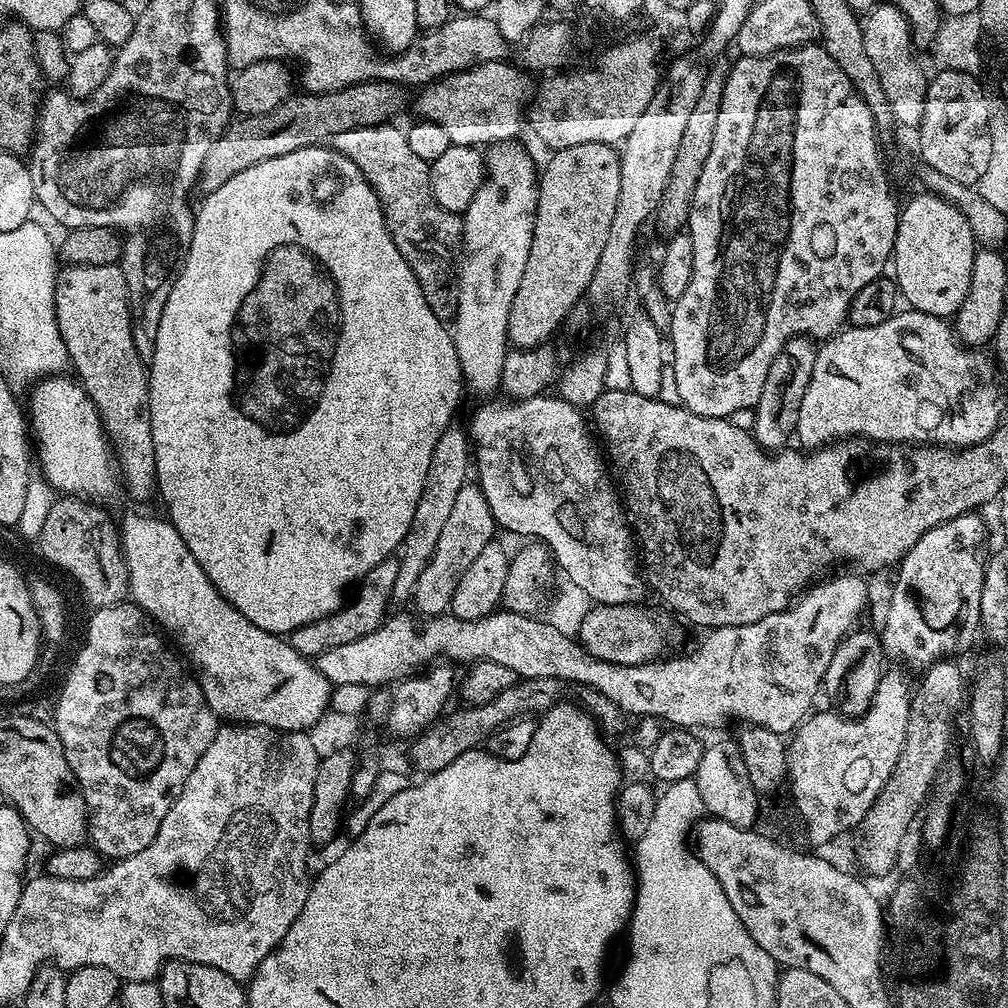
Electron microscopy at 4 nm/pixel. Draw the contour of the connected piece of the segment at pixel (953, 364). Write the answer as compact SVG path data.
M900 310L882 326L865 328L845 327L834 336L828 337L817 347L814 374L810 374L810 386L806 386L806 398L802 398L802 410L798 410L795 439L801 440L805 449L822 448L838 440L863 438L875 440L881 444L915 444L917 446L943 446L946 448L968 448L990 438L1000 427L1004 416L1004 400L1000 397L1000 384L996 381L998 365L984 350L973 350L969 345L961 344L956 329L945 317L931 316L915 310Z

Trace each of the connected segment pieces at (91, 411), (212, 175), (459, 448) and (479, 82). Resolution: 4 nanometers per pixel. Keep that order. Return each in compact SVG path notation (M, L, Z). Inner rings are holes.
M68 374L45 378L31 389L30 432L40 443L43 479L57 493L79 496L81 500L105 502L121 495L118 464L100 424L100 416L79 379Z
M369 80L340 91L298 92L289 95L279 106L264 115L237 117L216 139L214 146L210 146L200 171L199 191L207 194L218 190L218 186L230 182L234 174L266 158L281 157L314 144L321 145L344 130L387 123L396 118L394 116L405 106L407 98L409 101L410 96L406 92L408 90L405 85L391 83L389 80Z
M450 426L438 438L438 446L434 446L434 454L430 454L430 470L426 470L426 486L422 486L422 494L418 498L418 506L414 509L414 518L410 522L410 530L400 544L398 556L398 578L392 591L393 601L411 601L412 591L418 582L418 574L426 570L426 562L432 559L434 546L438 546L438 537L442 535L442 526L454 507L458 490L469 483L468 463L472 460L472 452L468 449L468 436L457 426Z
M508 60L486 62L482 66L474 66L465 72L456 72L452 76L443 76L440 80L433 80L431 84L421 87L419 91L417 91L420 93L414 96L414 102L416 98L416 112L418 114L416 116L419 117L421 121L432 121L437 123L438 126L442 126L443 130L446 130L450 144L461 144L462 146L491 146L493 144L501 144L504 140L516 140L517 137L519 137L520 127L523 129L526 124L526 105L530 100L530 88L528 92L527 78L529 79L515 63L509 62Z

